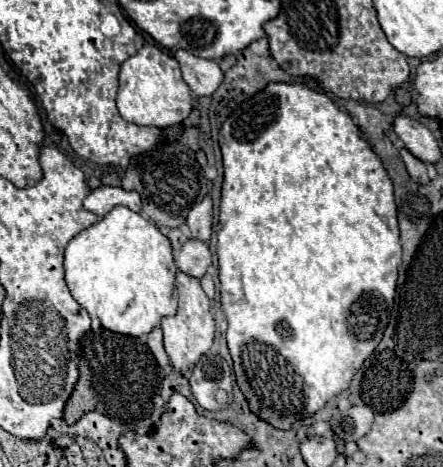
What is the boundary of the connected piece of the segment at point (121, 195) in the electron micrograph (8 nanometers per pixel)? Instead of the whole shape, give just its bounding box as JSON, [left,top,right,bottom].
[83,186,141,218]

